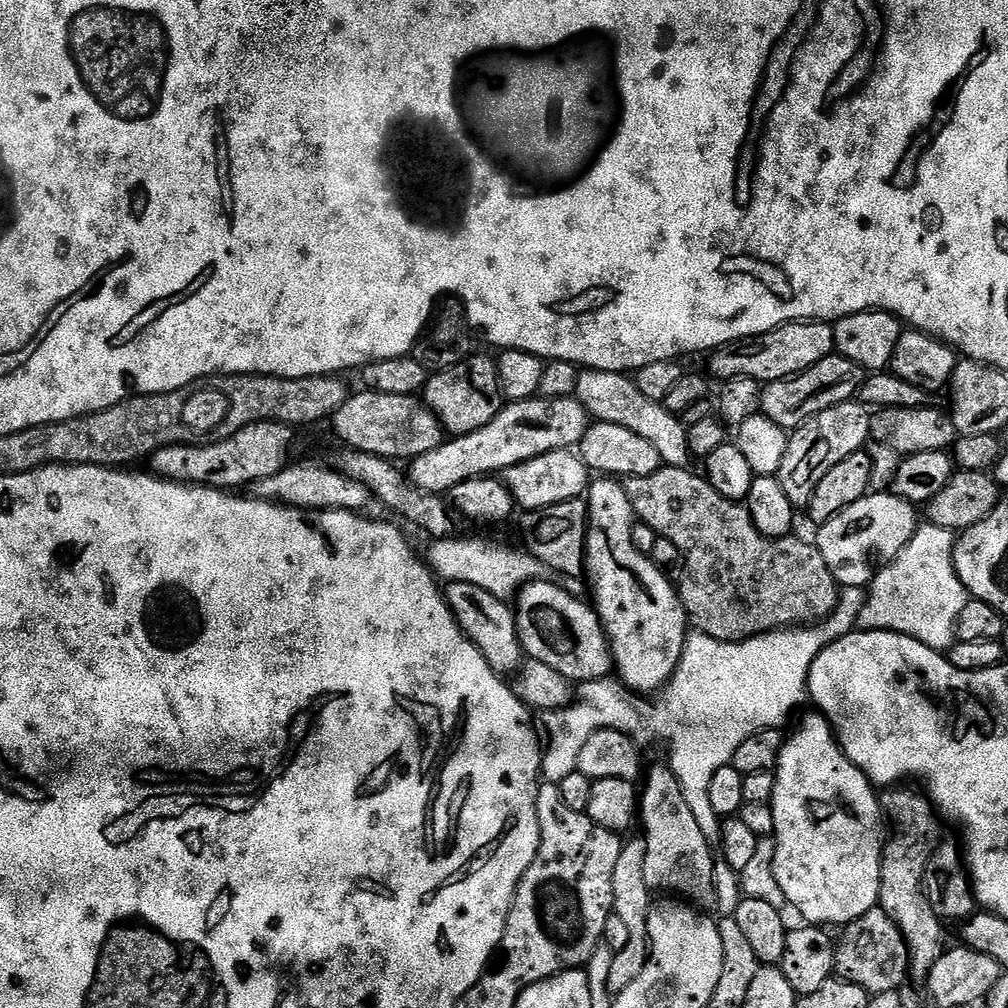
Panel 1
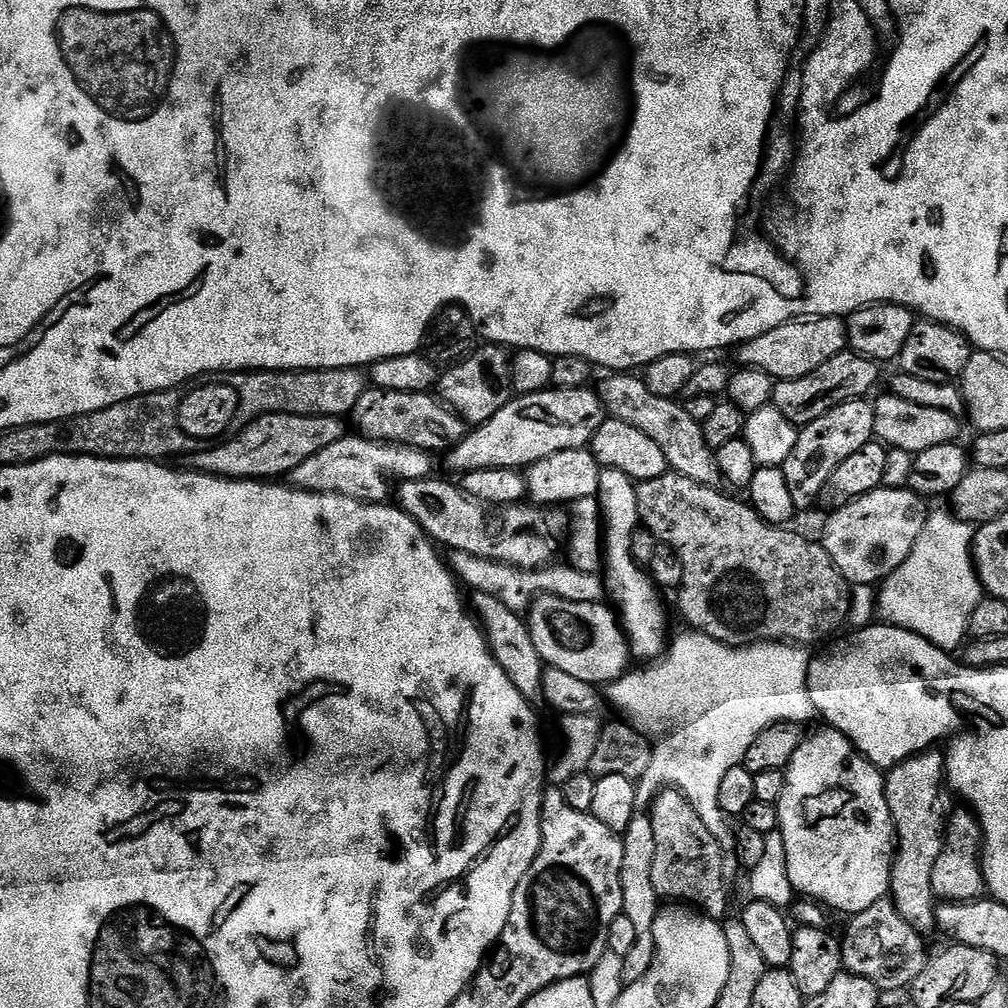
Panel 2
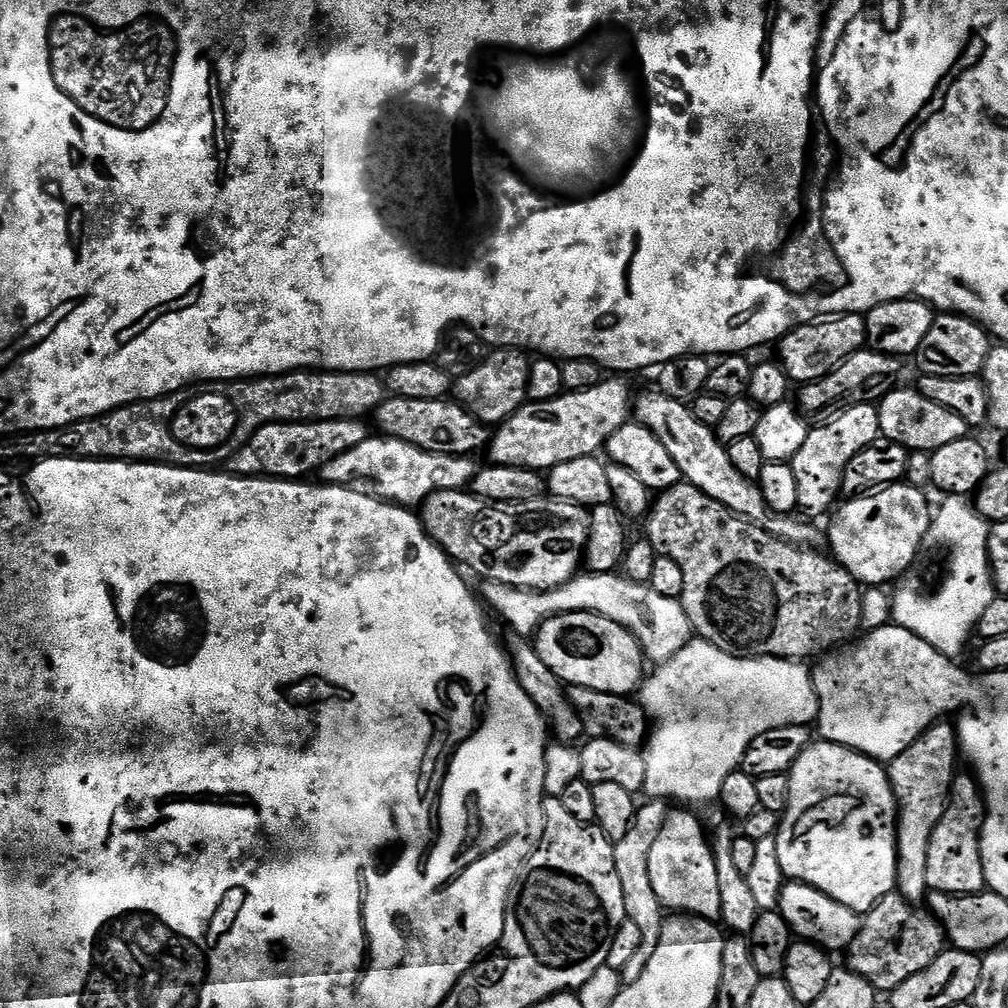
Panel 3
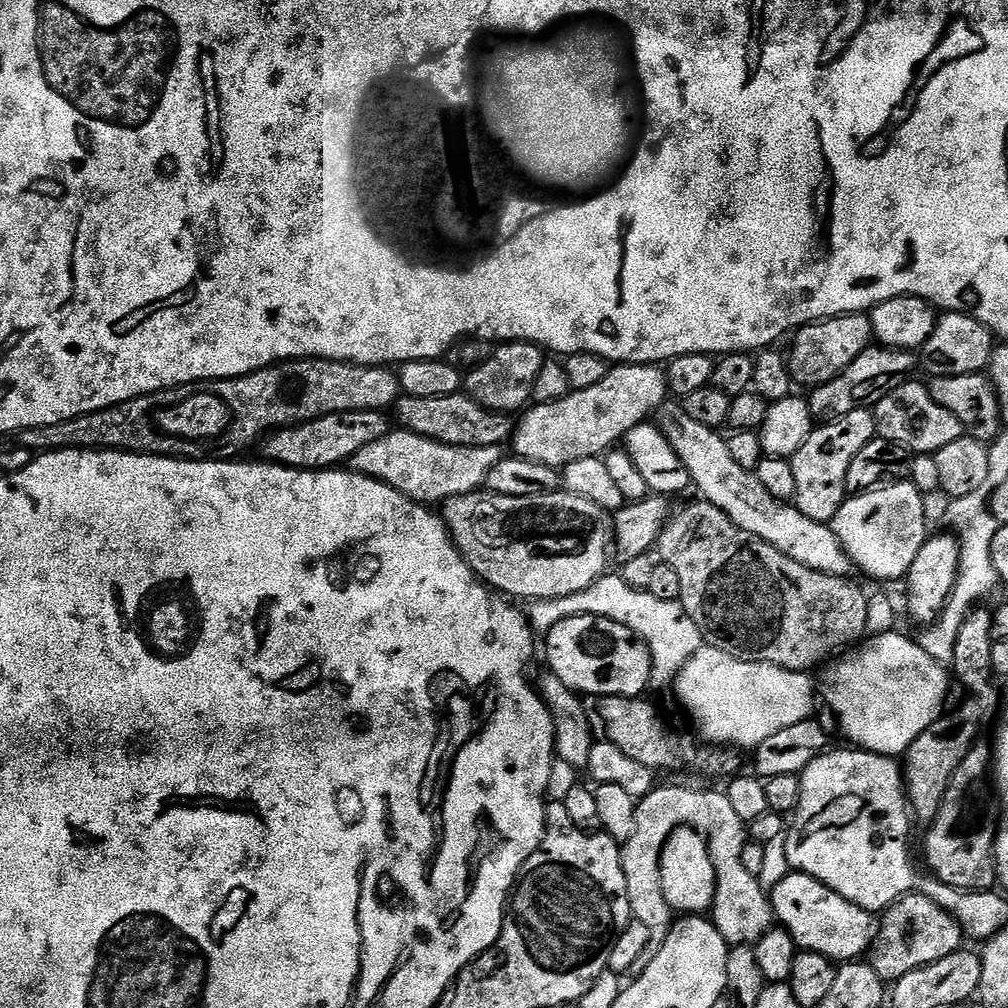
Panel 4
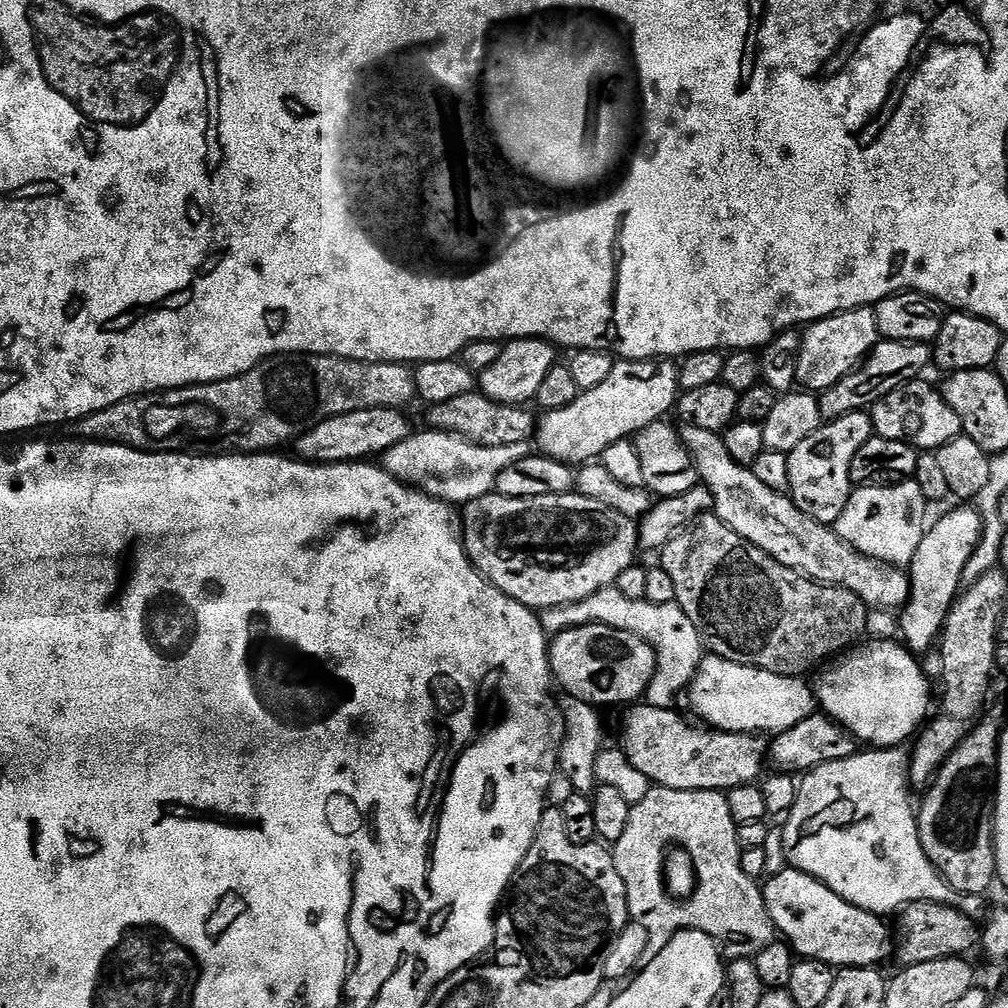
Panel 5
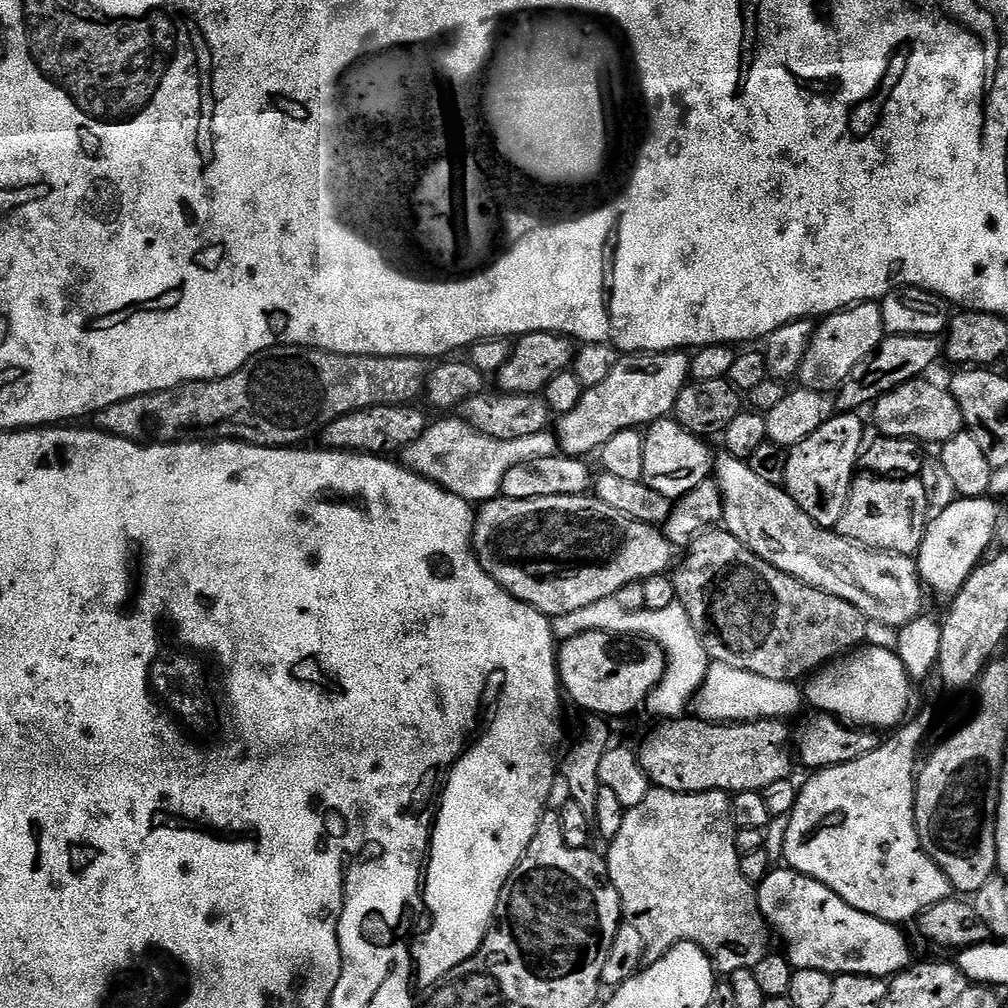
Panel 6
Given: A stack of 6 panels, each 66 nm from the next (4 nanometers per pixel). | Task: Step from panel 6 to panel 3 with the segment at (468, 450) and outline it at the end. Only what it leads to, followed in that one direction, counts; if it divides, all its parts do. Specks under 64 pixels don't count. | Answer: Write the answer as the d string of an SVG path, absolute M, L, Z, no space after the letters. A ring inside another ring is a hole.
M372 434L366 442L358 442L353 449L330 458L322 467L322 480L325 484L362 486L363 491L380 500L390 500L401 506L418 506L432 492L467 489L478 471L474 461L472 456L431 452L393 436Z

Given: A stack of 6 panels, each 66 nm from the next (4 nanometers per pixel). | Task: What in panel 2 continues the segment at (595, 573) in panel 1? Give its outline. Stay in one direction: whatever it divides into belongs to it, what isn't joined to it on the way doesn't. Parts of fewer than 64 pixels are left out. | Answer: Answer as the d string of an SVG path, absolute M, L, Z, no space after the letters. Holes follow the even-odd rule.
M601 468L598 478L598 499L600 515L604 525L604 563L602 565L603 587L612 595L611 603L618 613L618 619L628 639L631 655L644 662L656 662L665 655L669 643L668 616L660 601L661 589L647 571L630 554L630 542L634 530L641 527L638 514L637 481L631 480L622 470ZM616 603L616 604L615 604ZM665 643L665 644L664 644Z

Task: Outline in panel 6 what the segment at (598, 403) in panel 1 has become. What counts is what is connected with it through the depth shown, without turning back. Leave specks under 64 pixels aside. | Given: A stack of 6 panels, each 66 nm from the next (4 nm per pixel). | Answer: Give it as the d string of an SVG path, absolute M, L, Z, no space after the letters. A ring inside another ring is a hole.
M721 451L714 460L714 479L722 490L724 499L723 527L738 542L742 542L758 558L770 562L778 570L806 582L823 592L834 594L846 602L850 602L869 620L882 622L897 630L916 620L925 609L924 596L926 585L920 578L917 561L903 552L882 552L879 548L866 548L856 540L841 536L839 531L830 528L819 528L813 520L800 509L798 502L790 498L790 494L781 486L770 486L763 478L758 478L754 470L750 470L747 460L739 460Z

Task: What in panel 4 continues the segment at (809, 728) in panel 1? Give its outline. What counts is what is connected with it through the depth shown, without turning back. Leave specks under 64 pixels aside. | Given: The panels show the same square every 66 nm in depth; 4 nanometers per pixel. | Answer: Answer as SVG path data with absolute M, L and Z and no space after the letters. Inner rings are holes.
M848 748L841 752L825 750L800 773L798 806L786 828L786 858L789 869L820 880L830 890L867 912L880 914L894 901L917 891L916 864L908 845L910 805L904 791L901 765L893 757Z

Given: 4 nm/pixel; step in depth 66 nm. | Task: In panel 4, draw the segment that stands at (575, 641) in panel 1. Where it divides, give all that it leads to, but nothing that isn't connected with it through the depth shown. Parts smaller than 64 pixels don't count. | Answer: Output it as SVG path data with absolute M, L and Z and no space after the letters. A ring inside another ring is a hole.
M568 617L547 633L546 641L547 667L581 697L640 696L648 688L651 651L639 636L608 617Z

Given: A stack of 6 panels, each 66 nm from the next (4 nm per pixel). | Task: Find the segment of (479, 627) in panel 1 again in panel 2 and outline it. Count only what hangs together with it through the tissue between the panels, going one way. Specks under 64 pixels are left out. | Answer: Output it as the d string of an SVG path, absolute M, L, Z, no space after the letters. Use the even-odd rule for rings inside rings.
M477 591L471 593L470 608L484 637L488 640L488 649L492 651L496 664L502 666L502 670L506 670L510 682L514 682L514 686L518 690L518 694L522 694L522 698L526 698L528 703L533 706L539 705L544 699L542 674L546 665L544 659L538 654L538 646L534 646L534 638L530 638L530 630L525 617L519 612L510 610L509 606L500 602L493 594Z

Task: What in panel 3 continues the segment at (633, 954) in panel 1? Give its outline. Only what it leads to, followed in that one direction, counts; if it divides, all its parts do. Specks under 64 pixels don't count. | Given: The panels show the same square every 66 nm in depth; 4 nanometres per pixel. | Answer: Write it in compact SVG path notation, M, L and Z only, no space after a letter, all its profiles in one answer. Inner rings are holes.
M660 798L655 799L649 804L641 803L637 807L636 817L630 826L630 834L626 834L626 838L622 838L616 844L618 878L622 878L622 894L626 898L626 910L628 911L627 919L633 920L642 933L642 943L638 946L638 951L622 969L624 984L633 984L638 982L638 978L642 978L642 970L646 970L650 958L654 958L654 950L658 950L660 927L666 919L658 894L654 894L654 886L650 882L650 852L656 839L660 837L666 815L665 801Z

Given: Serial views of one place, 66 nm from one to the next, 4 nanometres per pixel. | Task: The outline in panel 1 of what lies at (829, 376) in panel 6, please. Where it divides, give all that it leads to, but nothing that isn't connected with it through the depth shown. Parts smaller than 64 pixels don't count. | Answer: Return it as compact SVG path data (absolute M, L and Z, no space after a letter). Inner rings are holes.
M793 322L770 330L761 336L751 336L749 340L736 340L725 344L711 353L707 371L717 381L727 382L738 378L750 378L767 382L778 378L790 378L810 370L814 362L836 352L836 339L832 333L833 325L828 322Z

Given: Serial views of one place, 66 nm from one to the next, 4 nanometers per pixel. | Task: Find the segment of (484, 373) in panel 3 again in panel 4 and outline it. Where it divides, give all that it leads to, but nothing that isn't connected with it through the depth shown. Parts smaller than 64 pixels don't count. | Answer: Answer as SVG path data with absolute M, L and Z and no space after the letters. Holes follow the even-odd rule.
M522 340L501 343L493 351L489 360L467 373L467 395L486 410L509 414L519 413L529 407L534 381L538 378L538 370L542 370L545 359L545 349L539 344L526 344Z

